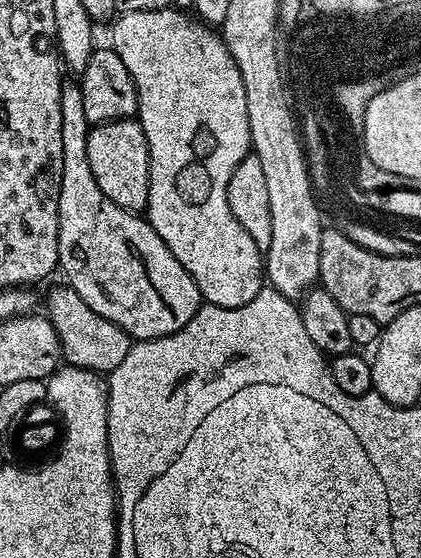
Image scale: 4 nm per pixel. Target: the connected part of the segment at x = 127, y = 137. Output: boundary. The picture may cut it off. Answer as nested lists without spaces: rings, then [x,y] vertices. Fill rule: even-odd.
[[[139,119],[115,120],[88,129],[86,153],[94,181],[111,202],[122,210],[143,213],[148,207],[150,190],[150,154],[146,134]]]

